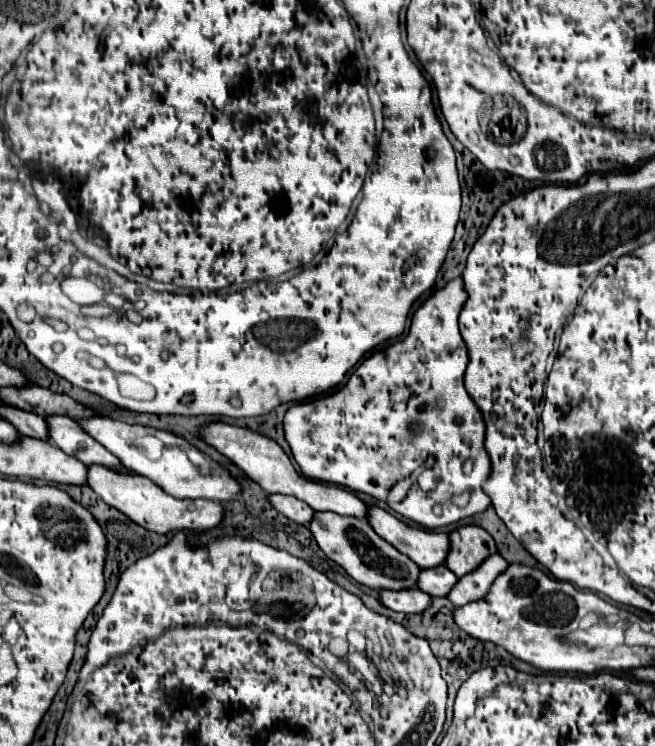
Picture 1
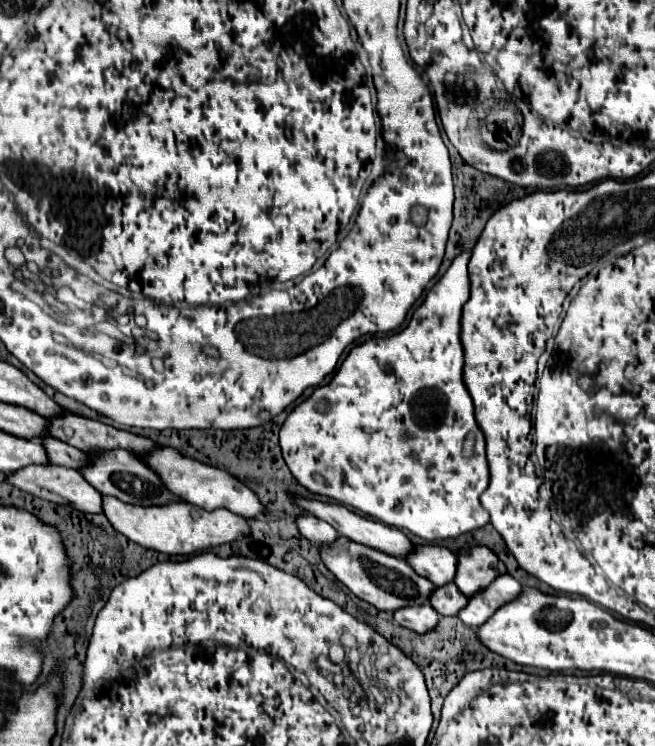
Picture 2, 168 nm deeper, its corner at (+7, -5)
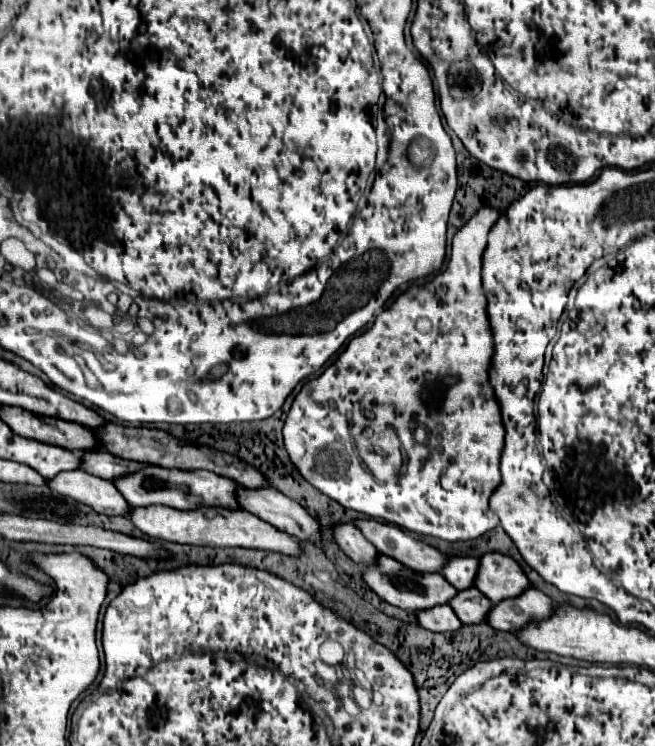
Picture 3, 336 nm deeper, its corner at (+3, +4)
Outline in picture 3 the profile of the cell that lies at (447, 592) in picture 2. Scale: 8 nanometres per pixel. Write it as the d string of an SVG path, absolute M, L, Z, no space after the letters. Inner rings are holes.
M478 588L458 592L458 596L452 598L450 606L462 624L482 624L486 622L484 618L488 616L488 610L492 610L492 602L488 602L488 598L484 598Z

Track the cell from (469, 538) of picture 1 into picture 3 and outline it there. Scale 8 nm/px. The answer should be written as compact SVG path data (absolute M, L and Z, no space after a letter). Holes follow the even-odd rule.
M484 554L480 558L480 570L476 576L476 588L492 600L492 604L516 598L524 590L532 588L522 568L504 554Z

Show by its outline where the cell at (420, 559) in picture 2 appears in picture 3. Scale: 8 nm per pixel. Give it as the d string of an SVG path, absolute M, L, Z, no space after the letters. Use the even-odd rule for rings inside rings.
M452 556L452 558L448 560L448 566L444 566L442 574L444 574L444 578L448 578L448 582L452 582L452 586L456 586L458 590L468 590L470 586L474 586L478 566L480 566L480 560L478 560L478 558Z

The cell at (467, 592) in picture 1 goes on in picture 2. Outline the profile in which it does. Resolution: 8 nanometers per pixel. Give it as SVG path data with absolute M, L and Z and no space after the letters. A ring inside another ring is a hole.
M508 573L498 575L488 587L480 589L476 595L472 595L468 599L468 605L464 609L460 609L458 619L462 623L466 623L468 627L478 627L490 615L494 615L494 611L496 611L496 607L500 607L500 603L508 603L508 599L512 599L512 595L518 595L520 587L522 585L516 579L512 579L512 575L508 575Z

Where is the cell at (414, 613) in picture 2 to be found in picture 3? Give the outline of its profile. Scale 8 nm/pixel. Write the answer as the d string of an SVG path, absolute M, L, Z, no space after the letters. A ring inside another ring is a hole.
M438 606L438 610L422 610L416 612L416 616L420 626L432 632L456 632L462 626L462 622L450 606Z

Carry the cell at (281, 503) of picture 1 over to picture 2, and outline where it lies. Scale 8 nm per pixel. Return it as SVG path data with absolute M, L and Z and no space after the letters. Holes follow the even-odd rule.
M298 515L296 517L296 527L300 531L300 535L316 545L320 543L330 543L332 539L338 537L338 533L326 523L316 519L314 515Z

